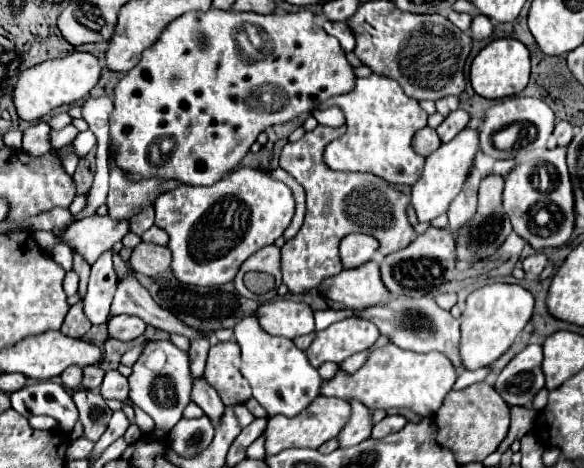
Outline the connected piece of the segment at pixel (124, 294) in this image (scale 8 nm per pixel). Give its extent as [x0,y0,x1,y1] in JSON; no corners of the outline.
[111,267,203,339]

